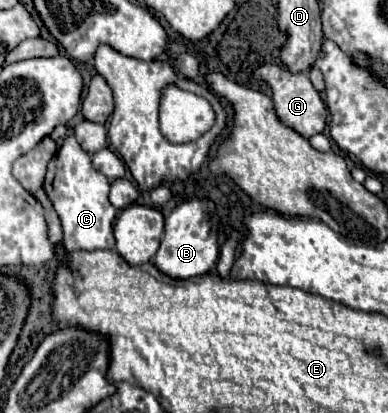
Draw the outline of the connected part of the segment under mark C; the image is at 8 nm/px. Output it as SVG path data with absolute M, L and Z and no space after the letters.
M67 136L51 158L43 184L53 202L53 210L59 214L67 250L115 250L113 220L117 218L117 210L107 198L109 186L109 180L101 172L93 170L91 156L81 150L75 136Z

